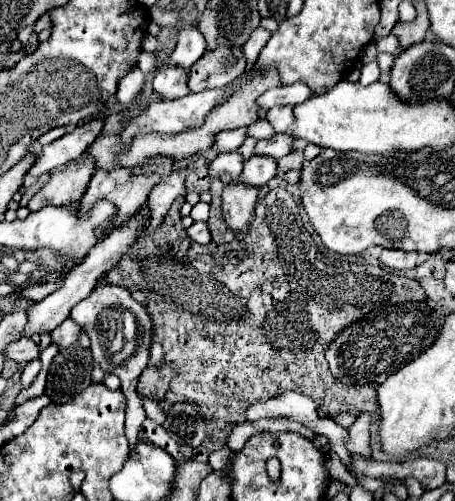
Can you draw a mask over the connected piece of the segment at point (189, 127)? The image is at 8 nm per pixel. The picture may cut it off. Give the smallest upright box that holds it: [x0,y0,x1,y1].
[121,87,229,137]

